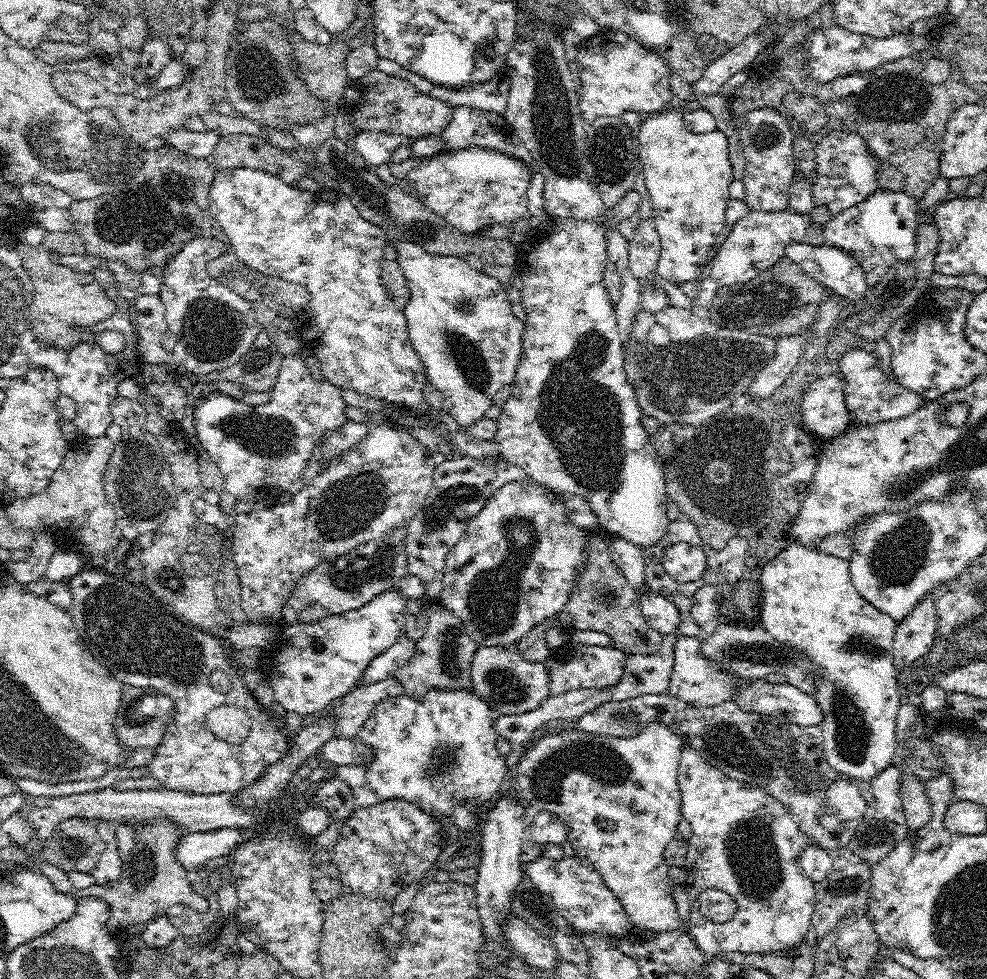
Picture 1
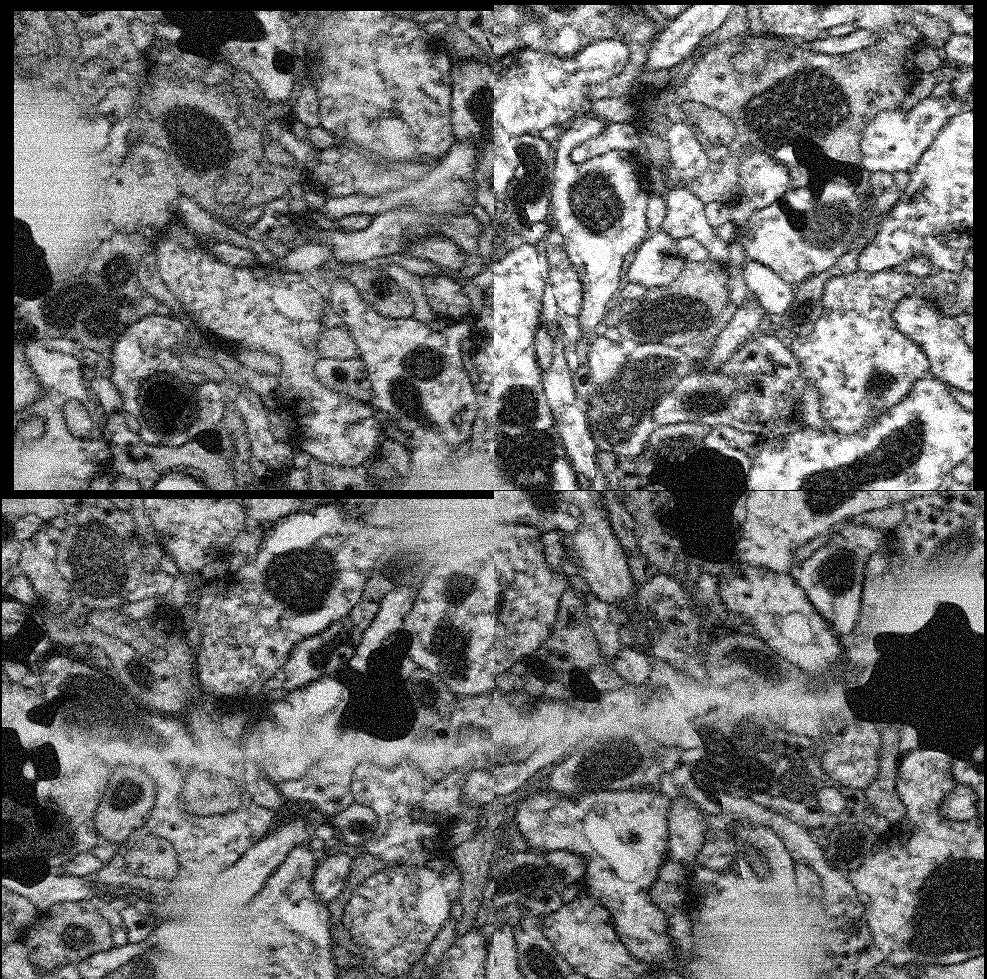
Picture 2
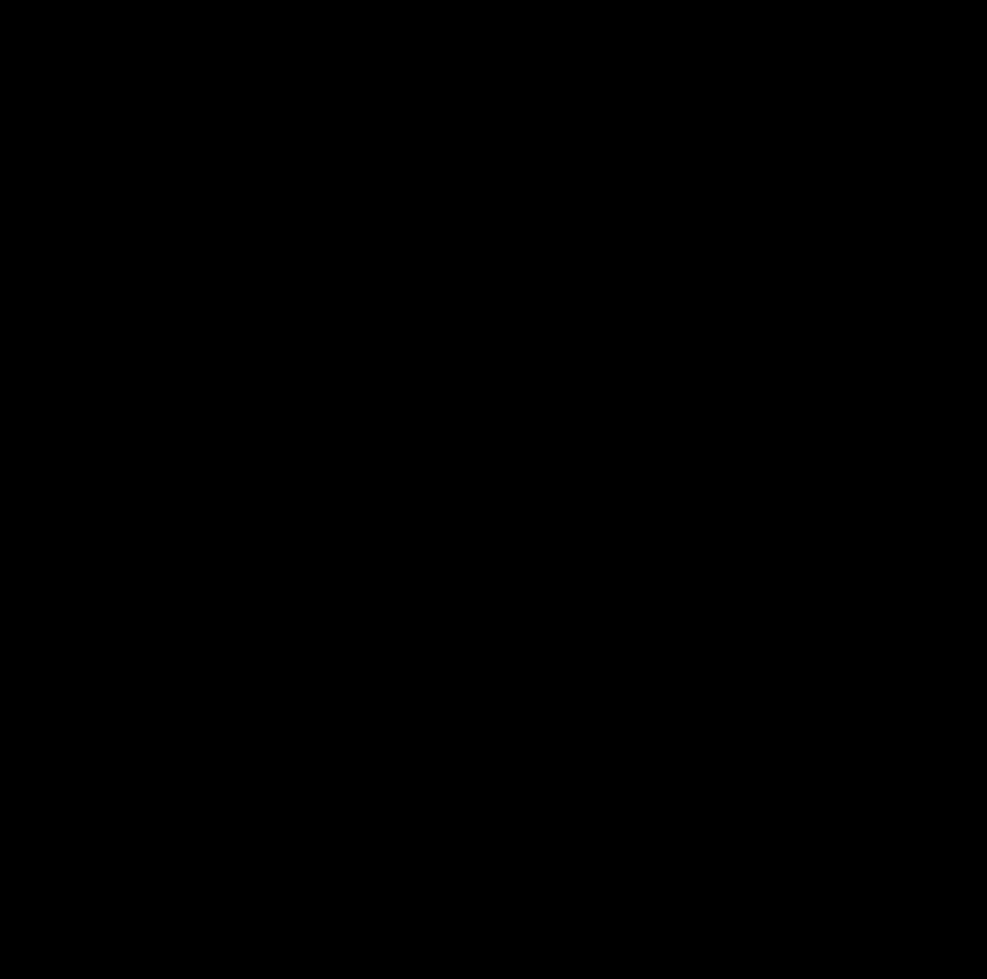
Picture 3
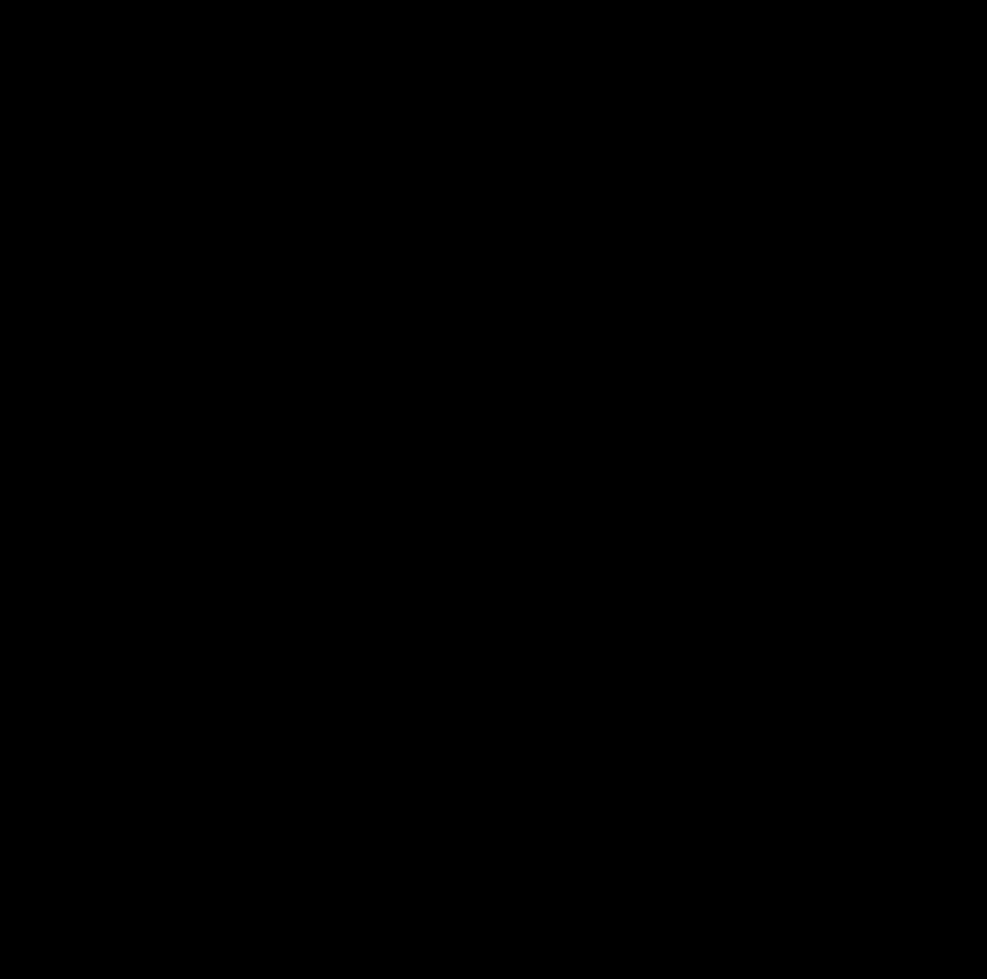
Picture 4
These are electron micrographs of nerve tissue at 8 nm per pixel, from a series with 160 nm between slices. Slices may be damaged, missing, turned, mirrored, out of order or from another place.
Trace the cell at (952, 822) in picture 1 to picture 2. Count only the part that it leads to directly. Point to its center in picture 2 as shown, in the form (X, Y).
(961, 805)

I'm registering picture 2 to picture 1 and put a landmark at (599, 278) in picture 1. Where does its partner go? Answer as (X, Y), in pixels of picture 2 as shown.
(528, 327)

